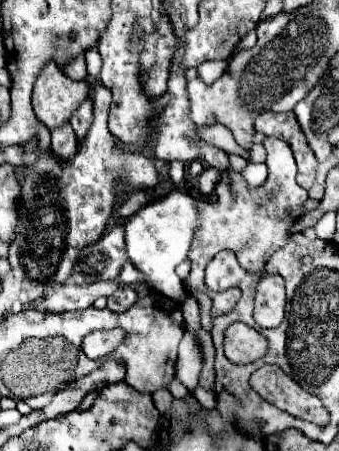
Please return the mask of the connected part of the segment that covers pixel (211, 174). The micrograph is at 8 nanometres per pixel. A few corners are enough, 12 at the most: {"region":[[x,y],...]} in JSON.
{"region":[[206,168],[198,176],[198,190],[204,196],[212,194],[220,170]]}

